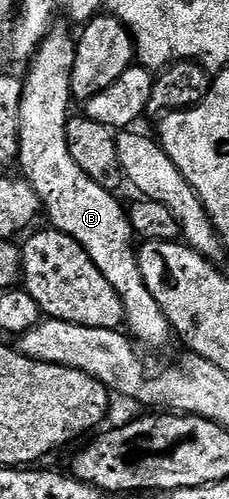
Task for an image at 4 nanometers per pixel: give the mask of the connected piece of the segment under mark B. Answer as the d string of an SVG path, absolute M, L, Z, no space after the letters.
M53 28L48 35L40 41L35 54L27 63L28 75L23 75L24 91L20 101L20 152L18 166L21 166L23 177L28 179L34 192L40 197L43 213L48 214L51 229L70 236L94 260L94 268L106 276L110 288L118 292L118 300L122 300L124 309L124 326L127 333L141 347L164 346L173 341L174 331L162 308L158 308L158 300L150 296L150 288L146 288L146 280L142 280L142 268L138 264L136 251L137 243L134 241L132 225L128 219L125 203L116 199L117 195L111 190L102 188L102 184L94 184L78 164L74 164L74 156L70 156L70 144L66 144L66 128L70 111L68 105L74 102L72 96L72 73L74 72L74 56L76 55L77 39L72 38L64 30Z

